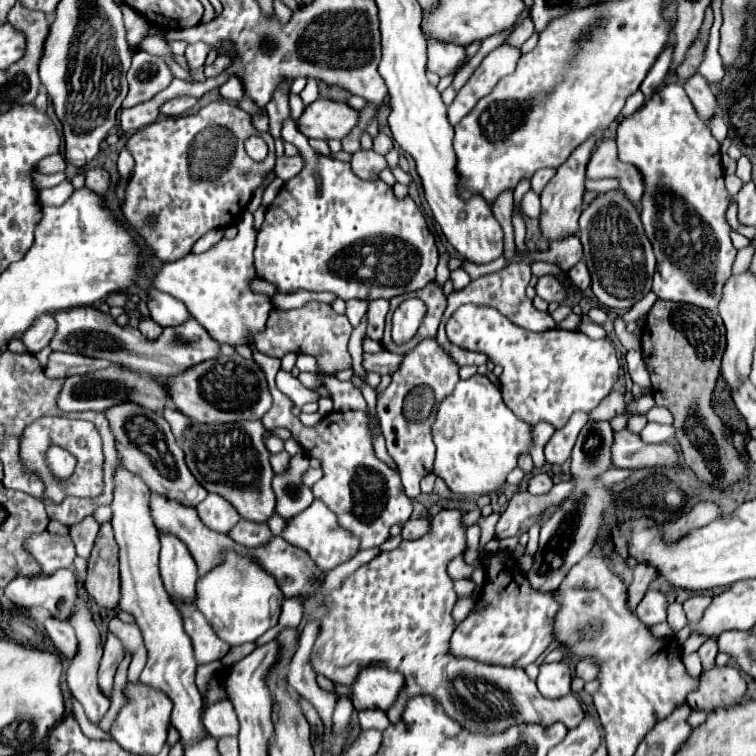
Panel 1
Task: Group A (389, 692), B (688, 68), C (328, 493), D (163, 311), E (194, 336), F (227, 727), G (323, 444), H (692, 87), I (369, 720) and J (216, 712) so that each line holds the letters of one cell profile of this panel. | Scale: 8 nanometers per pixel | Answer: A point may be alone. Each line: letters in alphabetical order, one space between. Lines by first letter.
A
B
C G
D
E
F J
H
I

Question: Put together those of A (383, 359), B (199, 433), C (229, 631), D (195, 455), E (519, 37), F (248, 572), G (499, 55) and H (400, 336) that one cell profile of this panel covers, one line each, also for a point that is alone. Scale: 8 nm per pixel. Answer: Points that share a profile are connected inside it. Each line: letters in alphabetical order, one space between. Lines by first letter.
A
B D
C F
E
G
H

